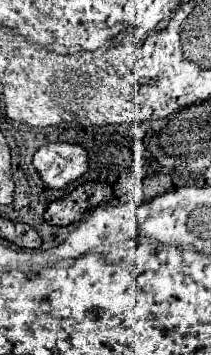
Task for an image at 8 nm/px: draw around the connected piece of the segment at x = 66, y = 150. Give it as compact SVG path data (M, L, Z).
M46 144L34 154L34 166L50 188L64 188L88 170L86 150L78 144Z

